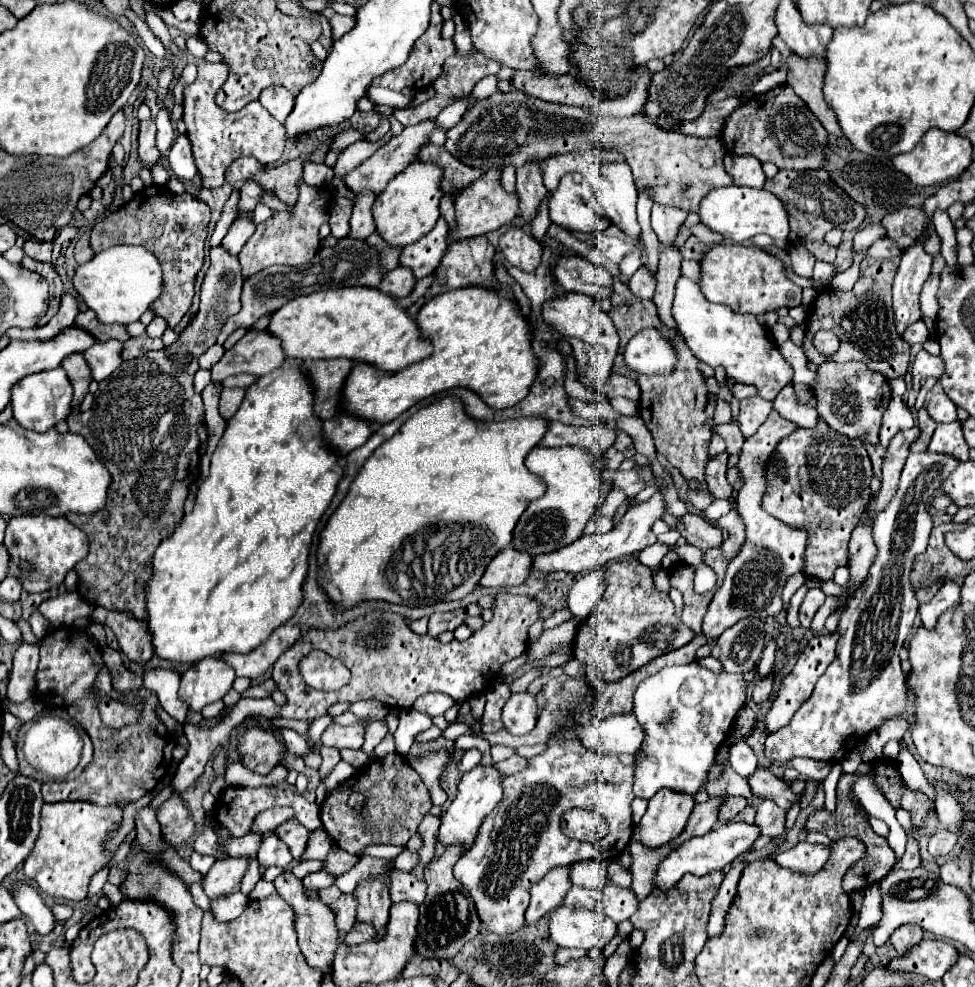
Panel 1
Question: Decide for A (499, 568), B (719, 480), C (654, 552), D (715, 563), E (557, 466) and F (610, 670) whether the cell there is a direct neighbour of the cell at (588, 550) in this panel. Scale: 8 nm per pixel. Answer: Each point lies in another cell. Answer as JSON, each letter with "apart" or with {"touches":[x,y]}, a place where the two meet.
{"A":{"touches":[531,565]},"B":"apart","C":{"touches":[646,547]},"D":"apart","E":{"touches":[558,548]},"F":{"touches":[619,558]}}

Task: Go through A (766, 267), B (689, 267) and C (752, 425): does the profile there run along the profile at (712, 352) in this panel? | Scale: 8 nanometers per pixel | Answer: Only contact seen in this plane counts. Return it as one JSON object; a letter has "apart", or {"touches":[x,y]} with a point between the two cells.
{"A":{"touches":[722,304]},"B":{"touches":[688,278]},"C":{"touches":[764,399]}}

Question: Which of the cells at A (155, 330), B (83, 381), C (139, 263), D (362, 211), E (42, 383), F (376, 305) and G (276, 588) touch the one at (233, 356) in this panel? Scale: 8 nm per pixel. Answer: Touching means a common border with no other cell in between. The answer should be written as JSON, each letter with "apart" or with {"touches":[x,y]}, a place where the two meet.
{"A":"apart","B":"apart","C":"apart","D":"apart","E":"apart","F":{"touches":[280,343]},"G":{"touches":[270,371]}}

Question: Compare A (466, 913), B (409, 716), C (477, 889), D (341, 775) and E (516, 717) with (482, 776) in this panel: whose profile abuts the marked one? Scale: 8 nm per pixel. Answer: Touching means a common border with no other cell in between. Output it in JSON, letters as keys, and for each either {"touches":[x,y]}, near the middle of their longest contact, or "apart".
{"A":{"touches":[457,847]},"B":"apart","C":{"touches":[487,814]},"D":"apart","E":"apart"}

